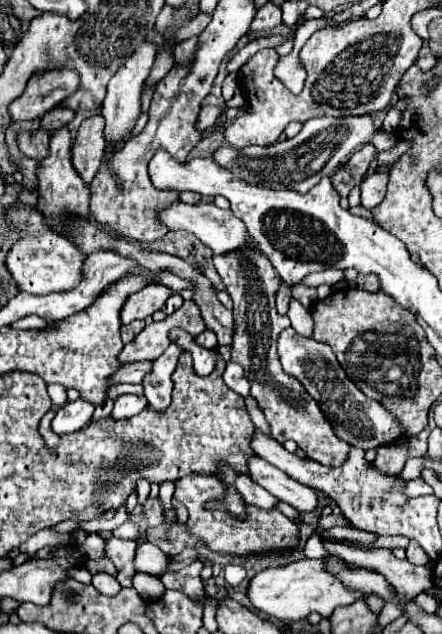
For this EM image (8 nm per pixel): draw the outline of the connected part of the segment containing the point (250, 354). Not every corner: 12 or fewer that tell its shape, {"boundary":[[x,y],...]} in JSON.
{"boundary":[[263,253],[213,263],[233,299],[231,359],[279,443],[343,465],[351,447],[281,369],[281,285]]}

